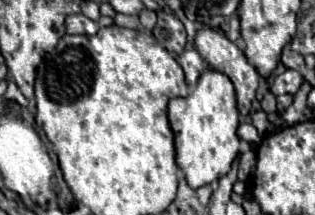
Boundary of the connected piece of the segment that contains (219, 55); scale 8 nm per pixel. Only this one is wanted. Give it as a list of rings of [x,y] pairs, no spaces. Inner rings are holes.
[[[204,28],[196,34],[196,50],[200,56],[216,70],[224,72],[234,88],[238,98],[238,110],[242,116],[248,116],[252,110],[252,100],[260,82],[260,76],[252,64],[248,64],[244,52],[230,42],[222,32]]]

